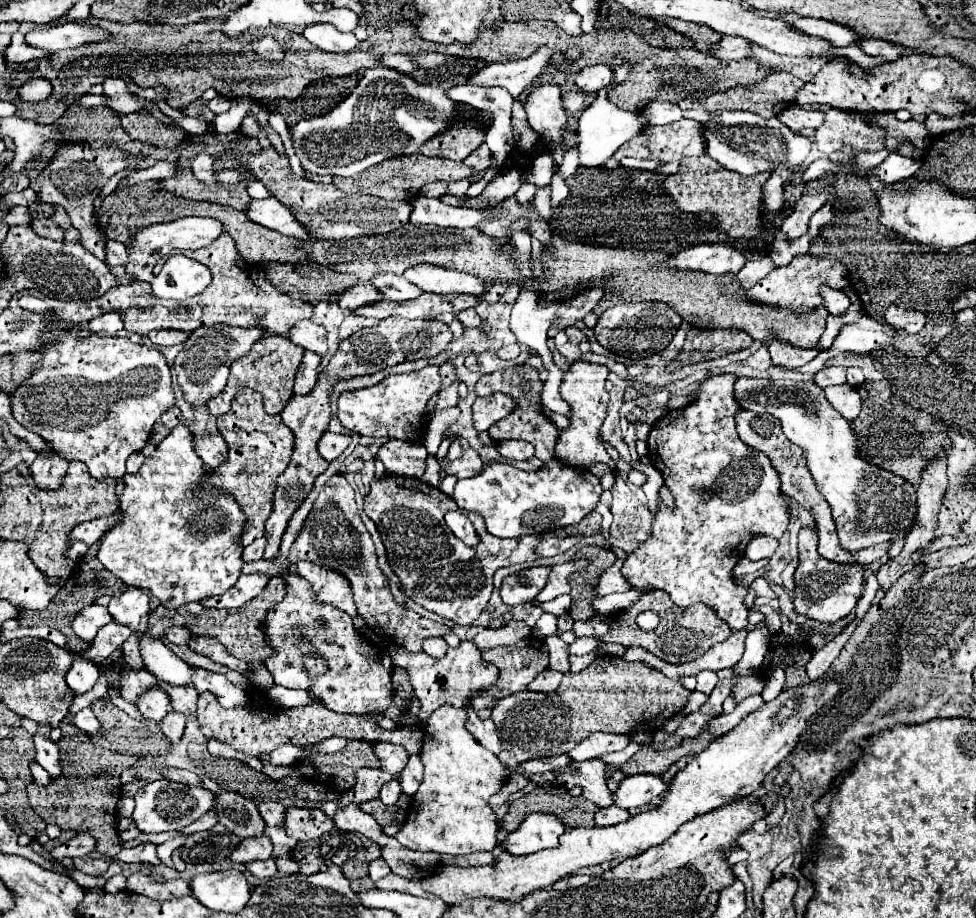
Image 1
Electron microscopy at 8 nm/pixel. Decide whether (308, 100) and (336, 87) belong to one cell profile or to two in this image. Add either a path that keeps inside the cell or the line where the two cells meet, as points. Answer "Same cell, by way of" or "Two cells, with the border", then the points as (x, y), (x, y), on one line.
Same cell, by way of (319, 92)

